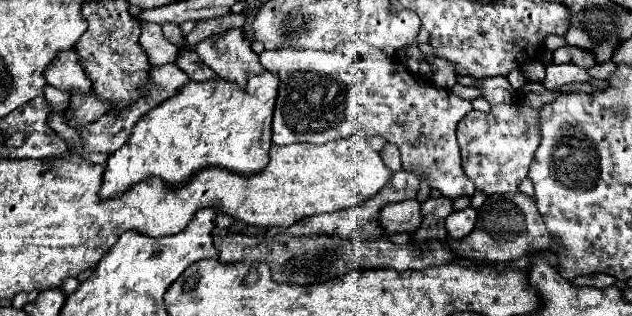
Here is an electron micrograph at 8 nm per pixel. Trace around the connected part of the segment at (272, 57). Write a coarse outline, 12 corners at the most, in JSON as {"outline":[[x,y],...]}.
{"outline":[[366,43],[260,55],[272,143],[384,137],[432,189],[474,195],[472,103]]}

